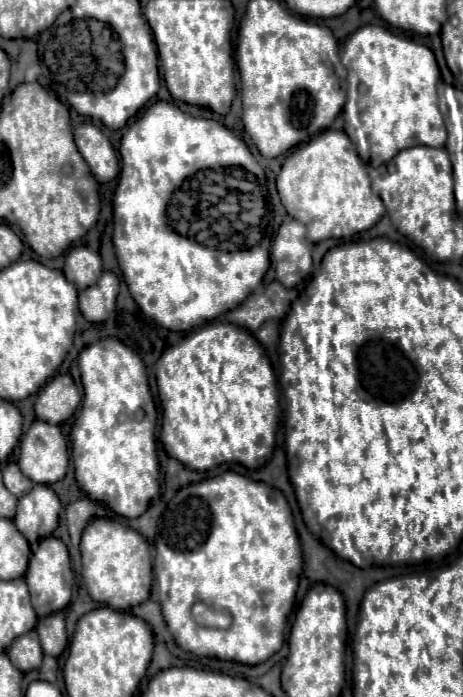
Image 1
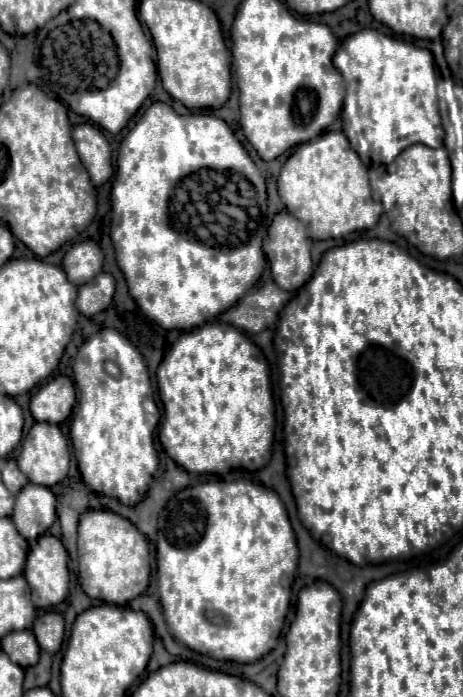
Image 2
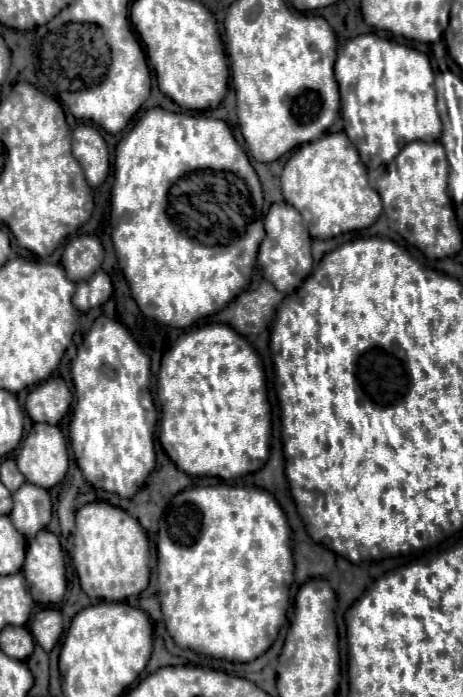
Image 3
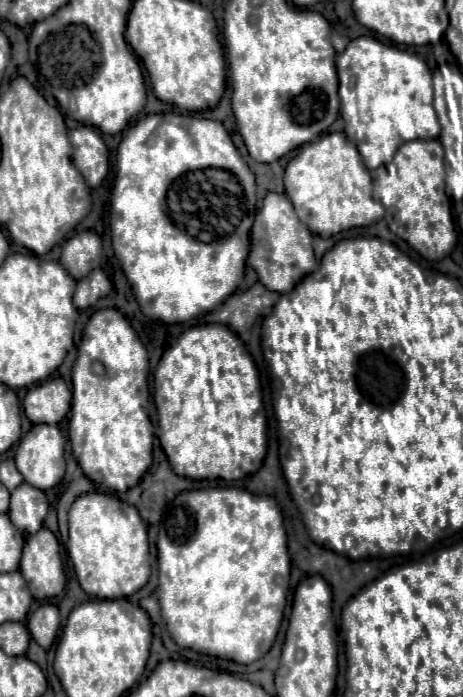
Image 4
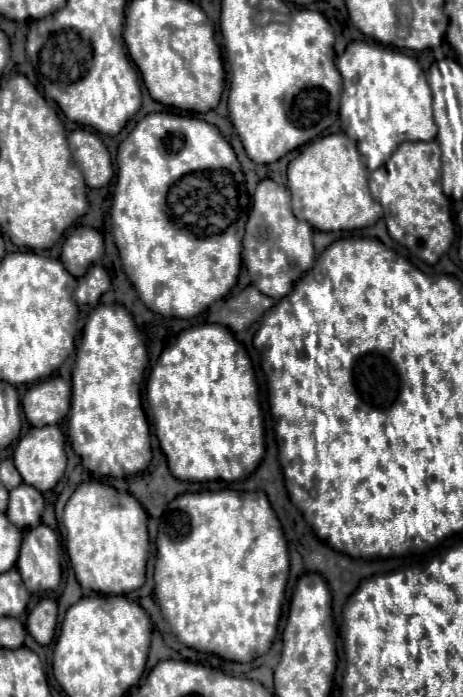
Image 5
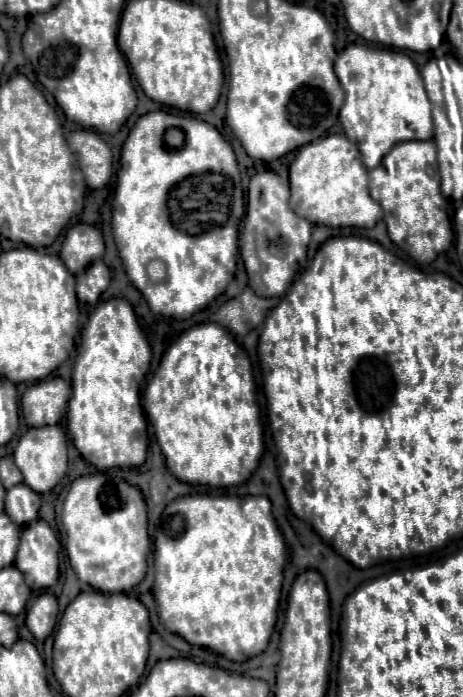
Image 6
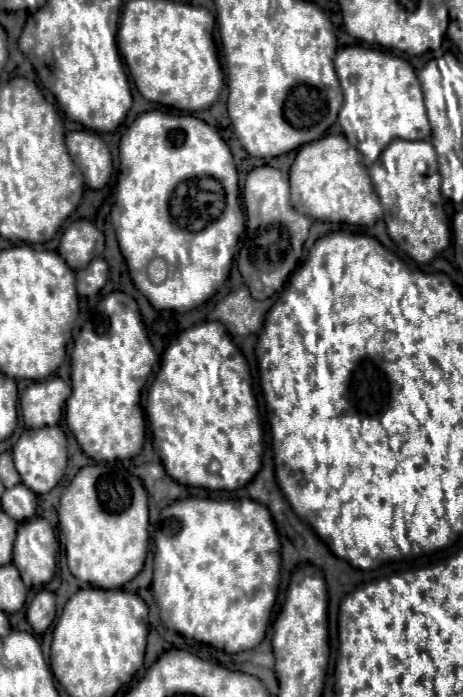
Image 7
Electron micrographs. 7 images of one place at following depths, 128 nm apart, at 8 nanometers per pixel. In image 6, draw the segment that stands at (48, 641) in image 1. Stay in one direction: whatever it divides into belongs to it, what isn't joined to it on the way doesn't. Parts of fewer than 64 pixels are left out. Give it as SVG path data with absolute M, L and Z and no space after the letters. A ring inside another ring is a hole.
M52 592L40 594L28 608L26 626L36 640L46 640L58 620L58 600Z

